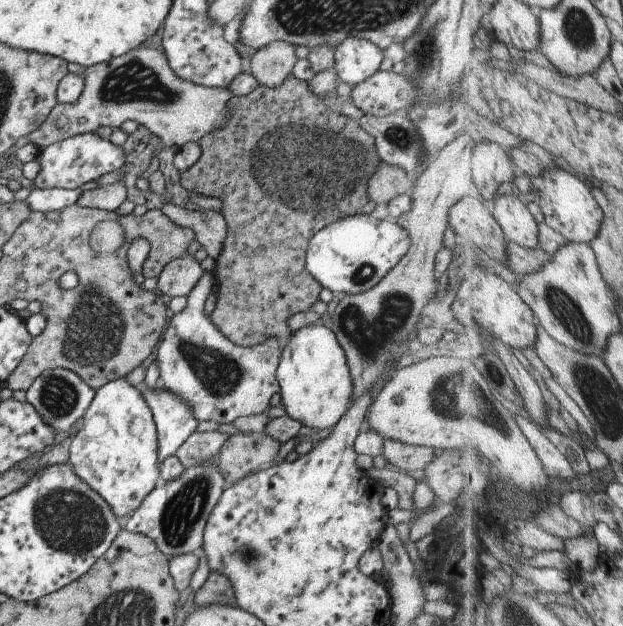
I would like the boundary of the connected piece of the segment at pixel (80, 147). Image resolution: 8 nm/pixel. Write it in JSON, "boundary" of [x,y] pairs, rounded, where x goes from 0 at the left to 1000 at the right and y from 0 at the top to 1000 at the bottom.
{"boundary":[[[140,211],[61,238],[56,256],[64,262],[64,273],[53,288],[56,300],[119,304],[135,292],[154,289],[170,276],[197,268],[201,248],[194,232],[180,230],[177,224],[157,219],[152,211]]]}

